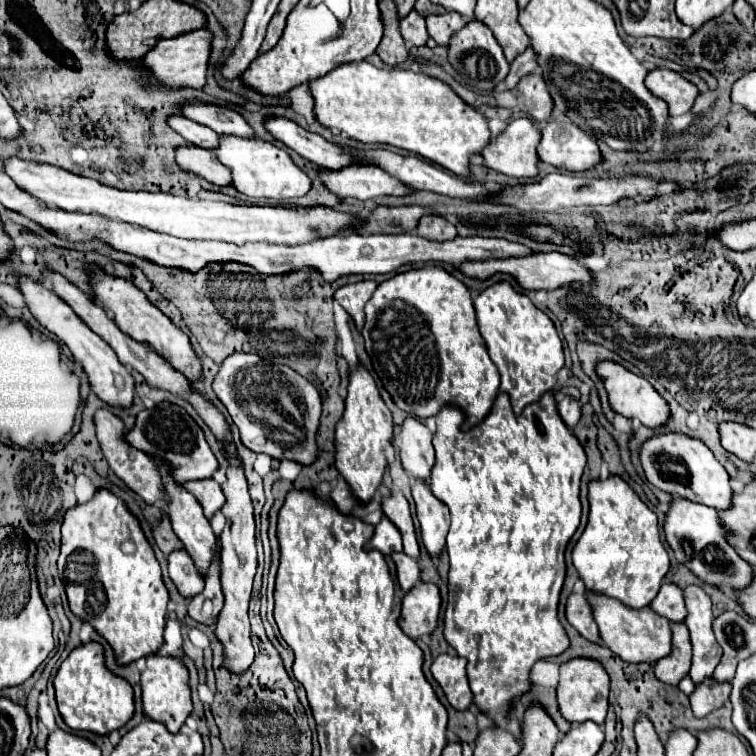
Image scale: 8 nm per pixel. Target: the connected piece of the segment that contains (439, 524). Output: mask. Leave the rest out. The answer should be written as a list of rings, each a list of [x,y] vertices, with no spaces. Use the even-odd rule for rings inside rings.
[[[412,482],[412,498],[416,502],[416,514],[420,520],[422,542],[430,554],[440,554],[446,544],[446,534],[450,526],[450,514],[438,498],[434,498],[428,482]]]

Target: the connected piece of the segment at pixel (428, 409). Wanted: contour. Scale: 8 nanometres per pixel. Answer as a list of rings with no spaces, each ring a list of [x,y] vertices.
[[[412,268],[378,284],[370,302],[366,304],[366,324],[362,328],[362,336],[376,374],[404,412],[426,418],[436,414],[444,404],[454,404],[466,412],[468,426],[474,426],[492,408],[500,386],[498,370],[490,360],[486,344],[478,332],[468,288],[444,268]]]

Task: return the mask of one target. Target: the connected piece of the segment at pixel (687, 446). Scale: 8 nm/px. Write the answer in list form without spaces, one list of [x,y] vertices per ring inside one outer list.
[[[660,432],[652,440],[644,442],[644,446],[640,448],[640,460],[648,482],[656,488],[690,502],[712,506],[718,512],[724,512],[732,506],[730,476],[704,442],[676,432]]]

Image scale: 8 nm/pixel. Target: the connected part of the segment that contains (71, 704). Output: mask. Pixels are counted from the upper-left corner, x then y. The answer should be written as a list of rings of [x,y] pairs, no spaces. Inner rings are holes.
[[[88,642],[74,648],[58,668],[54,688],[58,710],[72,730],[108,734],[124,726],[134,714],[134,690],[126,678],[108,670],[100,642]]]

